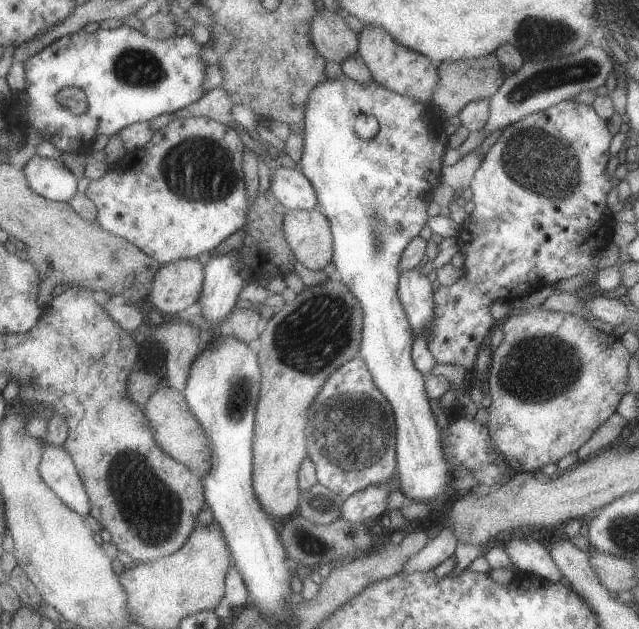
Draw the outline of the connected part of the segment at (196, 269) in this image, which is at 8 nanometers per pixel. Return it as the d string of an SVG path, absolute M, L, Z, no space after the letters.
M196 258L165 263L154 279L151 305L165 314L177 314L199 301L206 282L206 265Z

